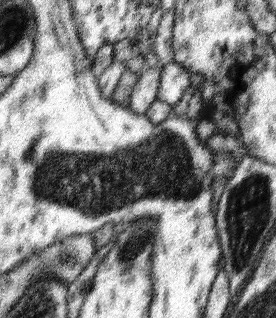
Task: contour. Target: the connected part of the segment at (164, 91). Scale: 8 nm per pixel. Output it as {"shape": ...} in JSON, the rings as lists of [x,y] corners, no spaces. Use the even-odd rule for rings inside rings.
{"shape":[[[173,61],[165,65],[159,80],[157,90],[157,100],[175,105],[183,95],[183,92],[192,87],[190,82],[190,72],[183,69],[182,65]]]}

